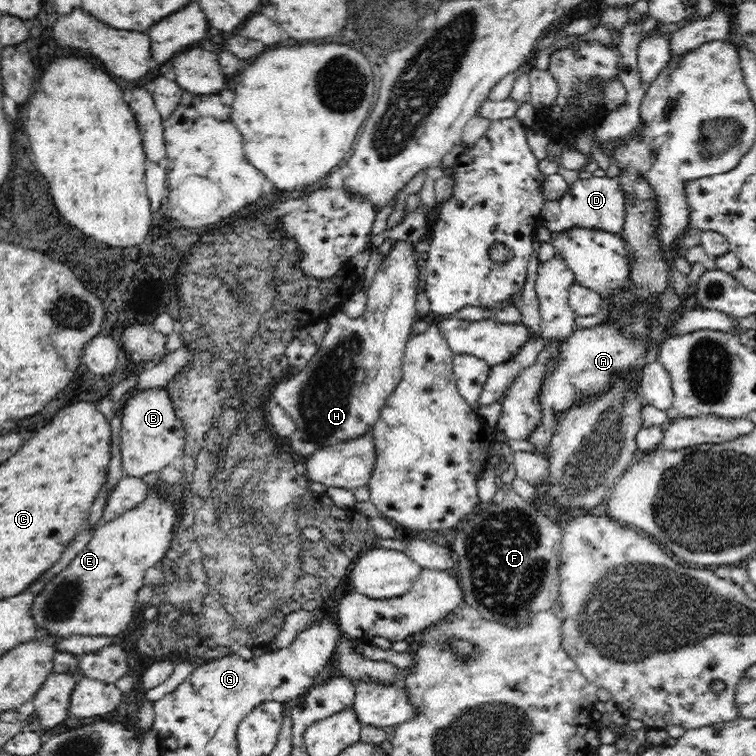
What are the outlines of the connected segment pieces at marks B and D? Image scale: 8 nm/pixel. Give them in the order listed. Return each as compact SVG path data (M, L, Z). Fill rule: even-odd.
M167 387L136 389L120 406L121 411L121 453L124 474L144 477L158 472L172 464L174 458L182 456L186 438L183 425L176 416L174 403Z
M598 177L577 179L570 185L562 198L547 200L541 214L541 227L550 232L584 226L585 228L606 229L620 233L624 226L625 198L617 177Z

